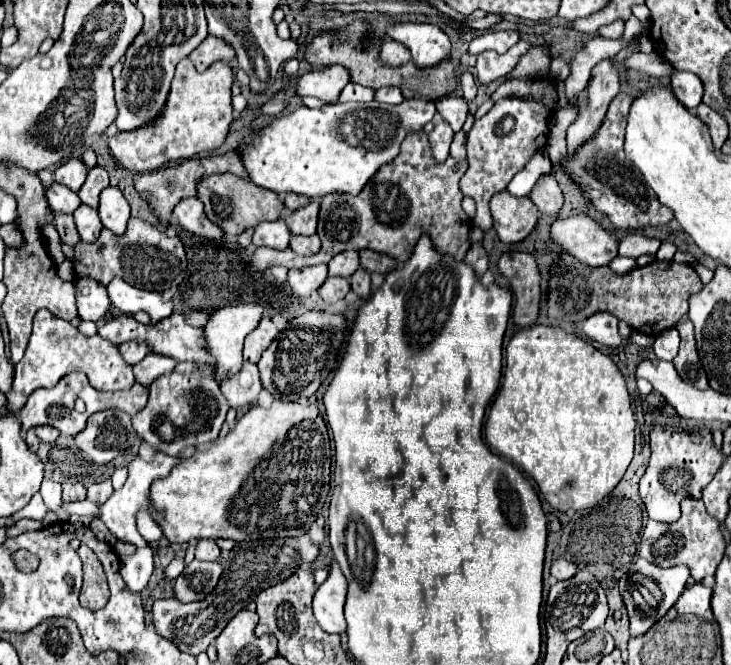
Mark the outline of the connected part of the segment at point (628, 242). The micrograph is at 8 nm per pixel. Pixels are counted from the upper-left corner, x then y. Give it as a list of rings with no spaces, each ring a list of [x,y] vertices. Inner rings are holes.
[[[630,233],[630,235],[626,235],[620,241],[620,255],[622,257],[632,257],[632,259],[636,259],[638,255],[644,255],[644,253],[656,255],[658,247],[660,247],[660,241],[658,239],[644,237],[640,233]]]

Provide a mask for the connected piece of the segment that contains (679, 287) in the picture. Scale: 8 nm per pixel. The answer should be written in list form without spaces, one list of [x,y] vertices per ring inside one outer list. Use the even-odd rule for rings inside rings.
[[[562,251],[558,261],[550,265],[546,311],[552,325],[582,323],[586,317],[606,311],[616,315],[620,321],[626,321],[632,329],[656,337],[660,329],[672,329],[686,315],[688,297],[700,289],[702,283],[698,273],[694,267],[684,263],[652,261],[646,267],[636,267],[624,275],[618,275],[610,267],[586,267]],[[660,269],[668,269],[662,279]]]

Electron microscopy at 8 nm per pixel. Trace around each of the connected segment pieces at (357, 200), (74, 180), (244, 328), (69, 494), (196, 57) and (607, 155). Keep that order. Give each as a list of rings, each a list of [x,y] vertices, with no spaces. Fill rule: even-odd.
[[[408,133],[406,141],[402,141],[400,155],[390,163],[384,165],[362,189],[360,195],[348,195],[348,193],[328,193],[320,199],[320,215],[318,215],[318,237],[322,241],[322,249],[318,255],[310,257],[298,257],[292,249],[268,249],[260,247],[250,265],[248,271],[266,271],[272,265],[284,265],[288,269],[292,267],[310,267],[316,263],[328,263],[334,255],[346,251],[346,249],[372,249],[384,255],[390,255],[398,263],[404,263],[414,243],[420,239],[422,233],[430,231],[428,235],[434,241],[434,247],[442,253],[448,253],[452,257],[464,259],[464,255],[470,249],[470,219],[464,217],[464,211],[460,207],[462,191],[458,187],[462,175],[468,169],[468,161],[448,157],[442,163],[434,161],[432,149],[428,145],[428,135]]]
[[[74,157],[66,163],[62,163],[56,171],[54,171],[54,179],[66,187],[70,187],[72,191],[78,191],[82,187],[82,183],[86,181],[86,165],[82,163],[82,159]]]
[[[258,299],[242,305],[228,305],[210,317],[204,331],[206,331],[208,349],[218,361],[218,377],[236,375],[242,369],[242,343],[246,335],[258,327],[260,319],[262,319],[262,303]]]
[[[62,483],[62,500],[64,502],[86,499],[86,488],[82,483]]]
[[[206,37],[198,49],[192,51],[190,61],[198,71],[206,71],[216,61],[232,61],[234,59],[232,45],[226,45],[226,41],[218,37]]]
[[[622,91],[614,99],[614,103],[610,103],[610,109],[598,133],[590,137],[586,145],[578,147],[578,153],[562,161],[562,171],[578,187],[580,195],[590,205],[594,205],[600,213],[606,213],[606,217],[618,229],[658,227],[658,225],[666,225],[674,217],[672,211],[658,201],[654,191],[646,185],[642,173],[634,169],[632,161],[624,153],[624,127],[626,127],[626,117],[634,99],[636,99],[634,95],[628,95]]]

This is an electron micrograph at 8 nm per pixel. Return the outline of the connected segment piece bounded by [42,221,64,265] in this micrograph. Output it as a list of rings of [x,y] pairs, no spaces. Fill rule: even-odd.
[[[48,221],[48,223],[42,225],[42,237],[44,237],[44,243],[46,243],[48,255],[52,257],[52,261],[56,265],[60,265],[64,261],[64,253],[60,249],[60,237],[58,237],[58,231],[56,231],[56,227],[54,227],[52,221]]]

